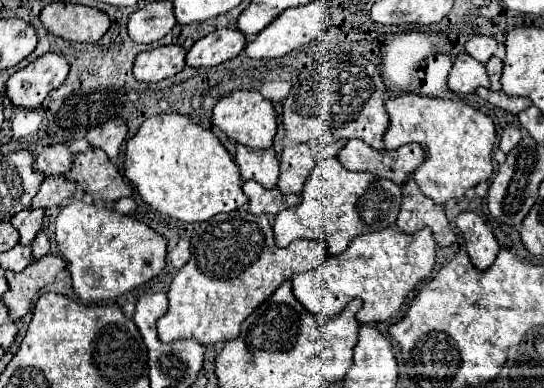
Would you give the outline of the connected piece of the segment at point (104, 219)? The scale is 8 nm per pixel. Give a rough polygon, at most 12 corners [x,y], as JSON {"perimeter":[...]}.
{"perimeter":[[73,200],[55,222],[83,304],[165,268],[167,240]]}

